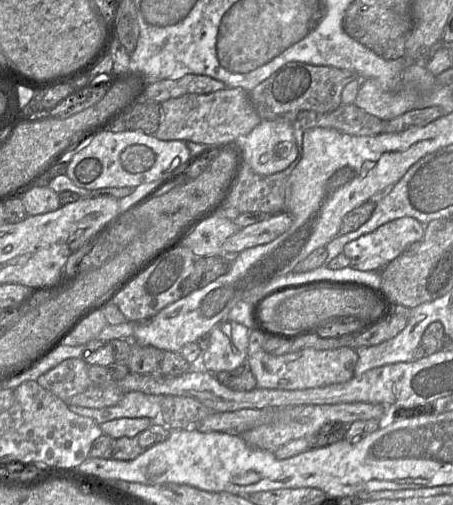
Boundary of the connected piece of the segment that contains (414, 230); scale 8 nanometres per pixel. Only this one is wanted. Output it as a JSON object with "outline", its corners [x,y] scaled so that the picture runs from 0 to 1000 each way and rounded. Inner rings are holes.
{"outline":[[[890,430],[854,440],[819,461],[768,479],[757,501],[773,513],[773,529],[795,537],[841,537],[859,519],[892,499],[907,483],[929,475],[938,446],[909,430]]]}

